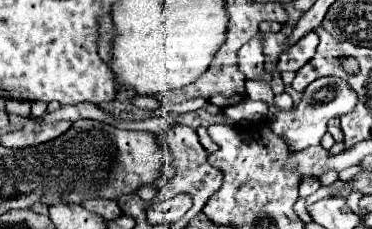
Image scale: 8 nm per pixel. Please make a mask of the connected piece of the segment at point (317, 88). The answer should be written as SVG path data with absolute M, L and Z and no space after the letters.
M322 77L314 83L310 83L310 87L304 91L300 103L294 105L290 111L282 111L276 107L272 85L266 81L248 81L246 91L248 91L248 99L262 101L268 105L270 129L274 131L274 135L282 137L282 141L288 145L290 151L302 151L306 147L318 145L328 129L328 121L332 117L340 117L342 113L348 113L356 107L356 93L338 77Z

